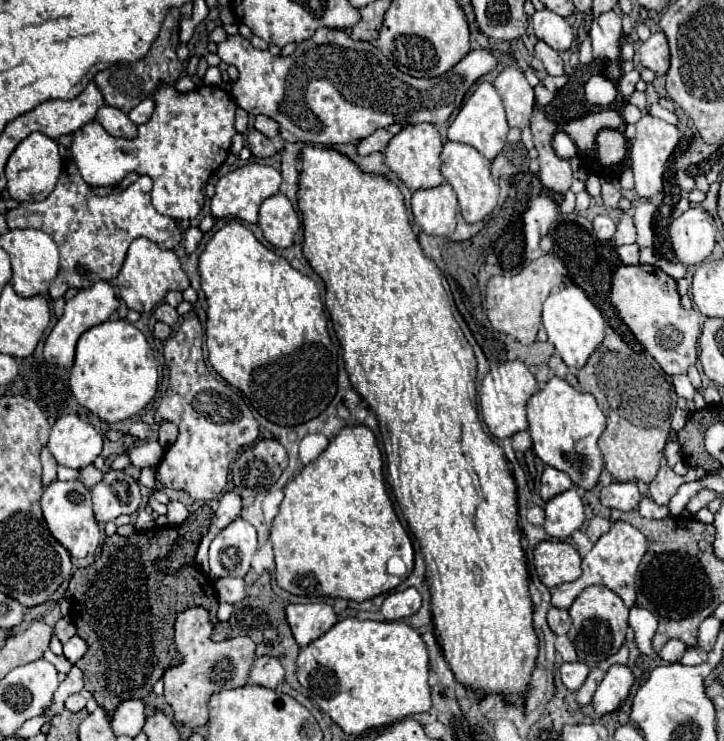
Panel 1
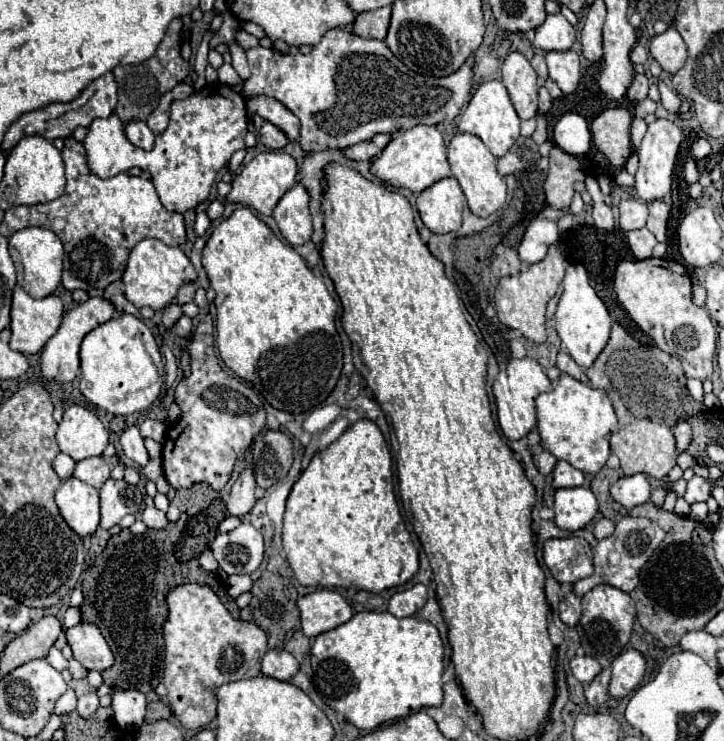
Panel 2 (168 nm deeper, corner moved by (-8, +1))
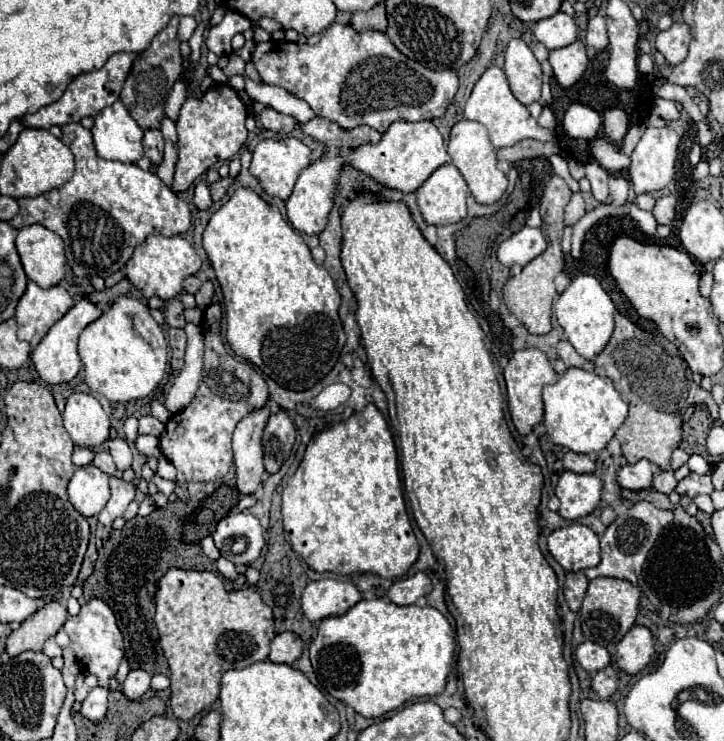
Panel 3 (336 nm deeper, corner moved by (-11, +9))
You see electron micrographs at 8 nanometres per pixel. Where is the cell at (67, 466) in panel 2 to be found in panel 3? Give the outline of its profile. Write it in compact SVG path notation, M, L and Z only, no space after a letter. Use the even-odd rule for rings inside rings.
M76 448L72 454L72 464L74 466L86 466L90 464L94 458L94 450L92 448Z

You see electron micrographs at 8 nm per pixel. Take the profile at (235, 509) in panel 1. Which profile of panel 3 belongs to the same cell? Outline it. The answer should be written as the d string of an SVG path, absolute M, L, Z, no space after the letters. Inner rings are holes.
M268 406L242 418L232 436L234 464L236 464L236 488L240 494L254 494L266 478L262 464L262 430L268 420Z

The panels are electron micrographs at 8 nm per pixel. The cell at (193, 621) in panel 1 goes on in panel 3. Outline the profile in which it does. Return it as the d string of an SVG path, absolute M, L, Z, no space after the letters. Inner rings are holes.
M168 570L160 580L156 592L156 616L154 622L160 632L160 646L170 666L172 680L172 698L170 706L178 720L192 720L204 708L210 708L220 692L220 678L232 668L246 668L254 662L268 658L270 642L274 634L274 616L272 610L262 602L262 598L252 590L228 592L222 586L222 580L214 572L198 570Z

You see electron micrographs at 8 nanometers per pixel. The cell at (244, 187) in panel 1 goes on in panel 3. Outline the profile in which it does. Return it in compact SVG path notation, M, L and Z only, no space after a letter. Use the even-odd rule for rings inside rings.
M286 136L280 140L262 140L252 152L252 164L250 164L250 174L260 182L262 190L270 196L276 196L280 200L288 200L292 194L294 182L300 176L300 172L310 166L310 148L304 146L298 138Z

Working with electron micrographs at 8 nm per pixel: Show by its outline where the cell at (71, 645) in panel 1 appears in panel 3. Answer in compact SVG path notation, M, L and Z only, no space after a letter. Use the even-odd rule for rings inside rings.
M92 598L82 606L78 616L66 620L64 630L70 636L70 648L74 650L82 668L96 674L98 685L108 689L108 680L116 674L124 658L124 640L120 636L120 630L116 626L116 616L112 616L112 610L102 600Z

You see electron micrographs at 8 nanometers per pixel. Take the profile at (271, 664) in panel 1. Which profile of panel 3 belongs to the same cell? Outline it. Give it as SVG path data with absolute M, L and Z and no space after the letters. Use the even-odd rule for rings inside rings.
M282 632L272 640L270 646L270 662L276 664L294 664L298 660L298 656L302 654L302 640L296 634L290 632Z

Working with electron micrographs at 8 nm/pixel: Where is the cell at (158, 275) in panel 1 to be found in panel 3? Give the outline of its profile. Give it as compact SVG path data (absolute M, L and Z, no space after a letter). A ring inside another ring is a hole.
M152 234L140 246L136 246L132 258L124 266L124 272L126 272L128 282L134 288L138 288L144 298L158 296L162 300L172 300L182 292L184 278L196 274L200 266L202 266L202 260L188 240L184 240L182 236L166 238L160 234Z

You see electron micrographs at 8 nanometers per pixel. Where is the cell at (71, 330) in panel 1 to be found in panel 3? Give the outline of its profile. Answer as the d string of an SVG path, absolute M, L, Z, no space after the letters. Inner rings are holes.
M82 298L80 302L76 302L50 330L48 334L42 338L42 342L34 348L32 352L32 362L40 374L40 378L48 384L60 384L60 382L70 382L78 370L82 368L82 360L78 356L76 344L78 344L78 336L80 332L94 320L98 320L102 316L102 310L90 302L88 298Z

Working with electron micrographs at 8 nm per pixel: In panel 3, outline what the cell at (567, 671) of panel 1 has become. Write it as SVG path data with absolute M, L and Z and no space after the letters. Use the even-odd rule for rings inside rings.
M582 642L576 648L576 660L586 672L598 672L610 664L610 654L604 646L592 644L592 642Z

